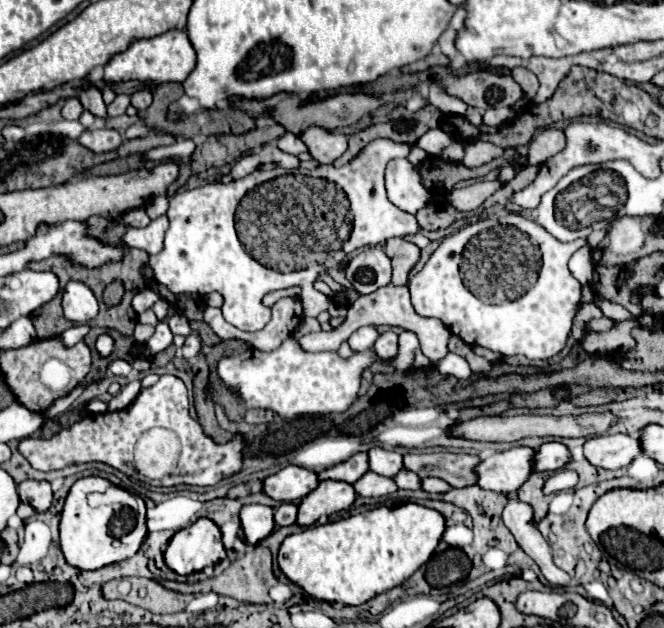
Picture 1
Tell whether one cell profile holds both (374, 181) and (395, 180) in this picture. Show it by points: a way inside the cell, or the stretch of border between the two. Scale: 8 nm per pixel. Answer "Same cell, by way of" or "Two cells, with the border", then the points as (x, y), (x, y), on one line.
Two cells, with the border (407, 157), (394, 158), (386, 164), (385, 187), (390, 202), (396, 208), (415, 215)

